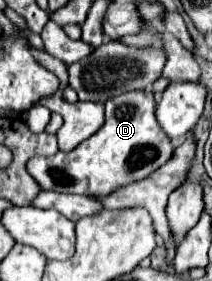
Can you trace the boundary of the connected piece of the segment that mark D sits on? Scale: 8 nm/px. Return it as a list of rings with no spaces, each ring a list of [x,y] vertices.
[[[129,91],[105,103],[103,127],[69,153],[59,151],[51,157],[33,157],[27,163],[29,173],[41,189],[103,197],[121,185],[145,179],[165,165],[173,155],[171,139],[161,131],[155,119],[155,97],[151,91]]]

